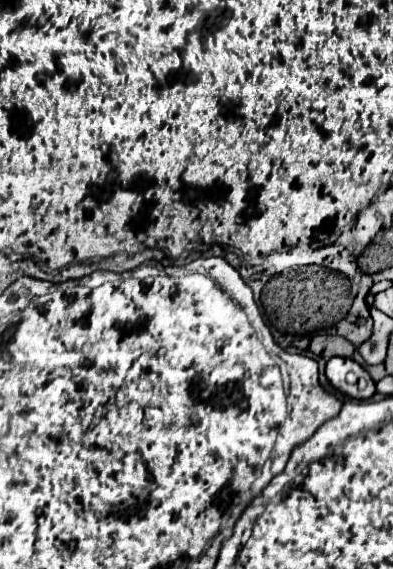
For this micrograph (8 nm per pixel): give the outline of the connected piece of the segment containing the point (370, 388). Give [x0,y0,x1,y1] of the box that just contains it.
[326,357,376,399]

